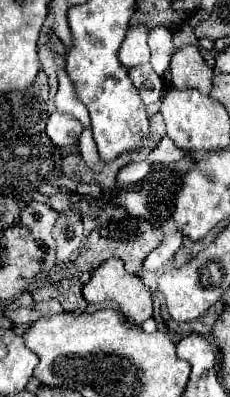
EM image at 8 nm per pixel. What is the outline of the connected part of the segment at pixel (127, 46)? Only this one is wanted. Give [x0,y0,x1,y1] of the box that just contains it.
[118,25,150,67]

